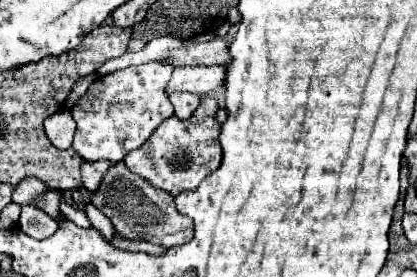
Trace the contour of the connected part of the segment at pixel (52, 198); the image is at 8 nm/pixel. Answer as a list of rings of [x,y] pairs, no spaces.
[[[49,189],[41,199],[37,199],[37,203],[33,203],[37,209],[43,209],[43,211],[47,211],[51,217],[59,217],[61,213],[59,213],[59,197],[61,197],[61,193],[57,191],[57,189]]]

